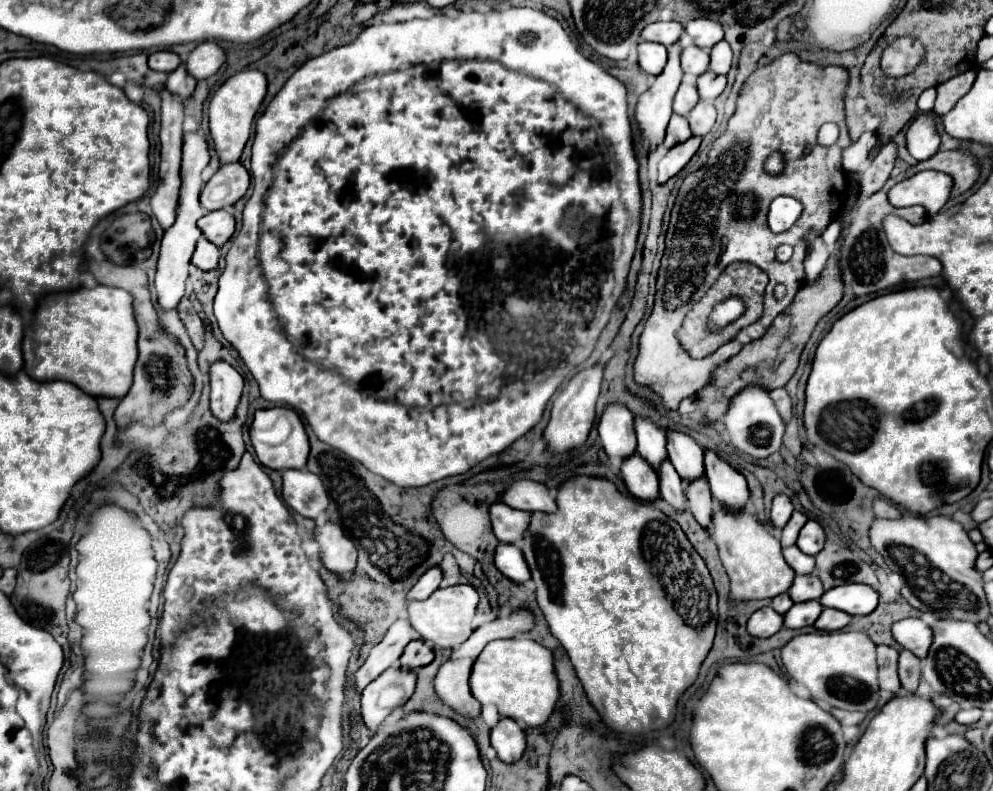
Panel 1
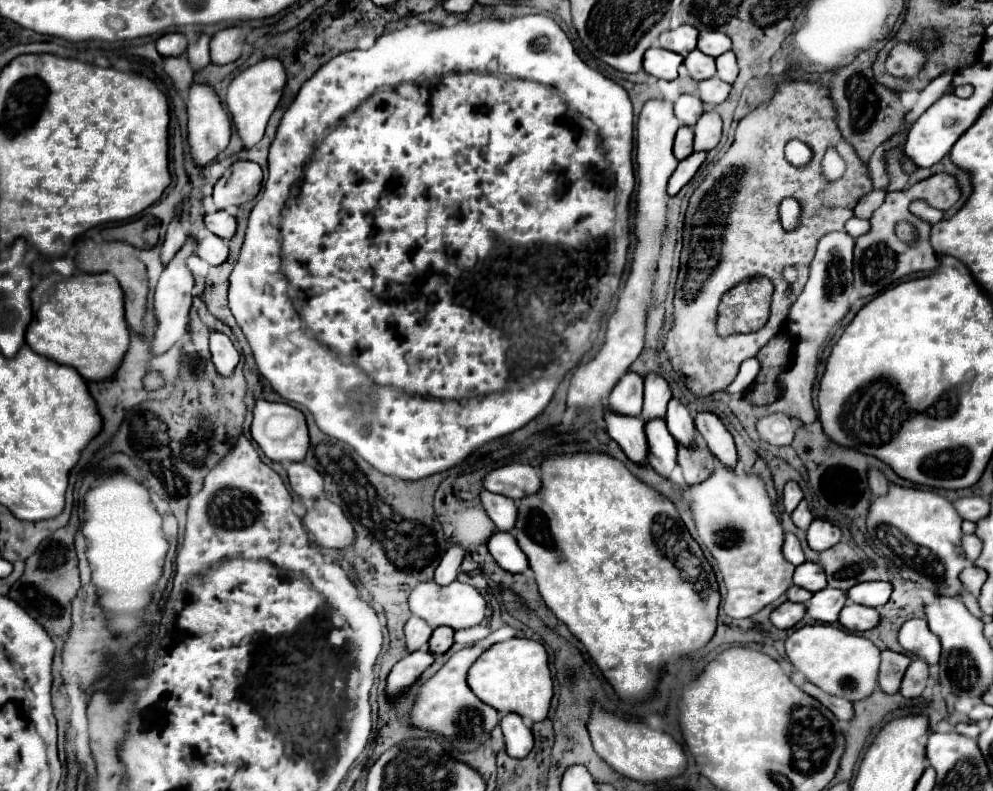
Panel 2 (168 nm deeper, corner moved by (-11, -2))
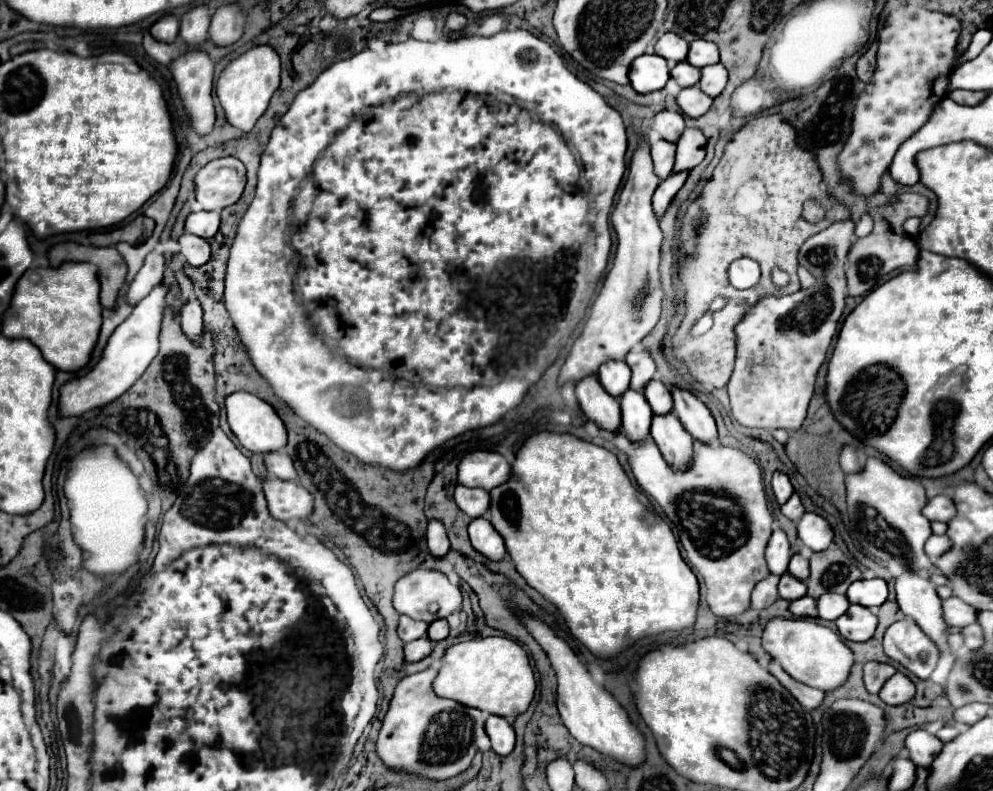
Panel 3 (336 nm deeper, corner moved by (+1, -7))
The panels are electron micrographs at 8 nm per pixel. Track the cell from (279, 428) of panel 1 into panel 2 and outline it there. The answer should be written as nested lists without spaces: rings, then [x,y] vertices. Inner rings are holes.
[[[259,400],[253,410],[251,436],[263,450],[263,454],[273,462],[303,462],[309,450],[309,432],[305,424],[305,416],[301,410],[289,404],[275,404],[267,400]]]

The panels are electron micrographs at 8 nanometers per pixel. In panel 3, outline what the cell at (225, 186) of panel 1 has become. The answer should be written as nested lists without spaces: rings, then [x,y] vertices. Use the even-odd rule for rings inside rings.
[[[223,157],[209,161],[195,175],[195,195],[205,211],[223,211],[239,201],[245,187],[245,165]]]

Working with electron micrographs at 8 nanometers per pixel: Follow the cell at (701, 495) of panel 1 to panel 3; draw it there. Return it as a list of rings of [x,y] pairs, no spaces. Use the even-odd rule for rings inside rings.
[[[673,411],[653,415],[649,435],[655,439],[667,463],[673,463],[673,467],[685,467],[685,463],[689,463],[689,455],[693,453],[693,437]]]

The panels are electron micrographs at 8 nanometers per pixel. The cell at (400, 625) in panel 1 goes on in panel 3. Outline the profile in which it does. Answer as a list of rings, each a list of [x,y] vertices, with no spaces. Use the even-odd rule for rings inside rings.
[[[401,615],[401,621],[399,621],[399,637],[403,641],[413,641],[413,639],[419,639],[427,633],[427,623],[425,621],[419,621],[419,619],[411,619],[409,615]]]

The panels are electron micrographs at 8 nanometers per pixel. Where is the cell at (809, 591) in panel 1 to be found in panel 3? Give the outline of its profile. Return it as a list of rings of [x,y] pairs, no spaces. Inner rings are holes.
[[[799,551],[791,557],[789,573],[791,573],[791,575],[795,575],[797,579],[807,579],[807,577],[809,577],[809,561],[807,561],[807,559],[803,559],[803,555],[801,555]]]

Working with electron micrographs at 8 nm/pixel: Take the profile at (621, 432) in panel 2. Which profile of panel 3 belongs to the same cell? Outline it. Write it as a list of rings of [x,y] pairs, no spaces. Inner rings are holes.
[[[589,375],[575,383],[575,395],[581,405],[581,411],[593,421],[599,429],[601,427],[621,427],[621,409],[613,395],[609,395],[597,375]]]

